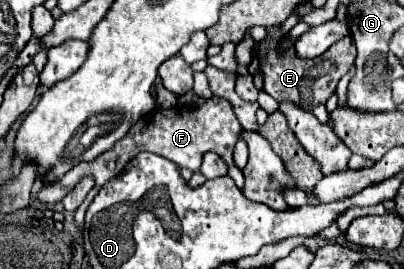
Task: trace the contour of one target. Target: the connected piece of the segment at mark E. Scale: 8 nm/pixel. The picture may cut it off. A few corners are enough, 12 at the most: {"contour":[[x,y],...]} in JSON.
{"contour":[[268,29],[254,47],[264,91],[312,111],[328,101],[356,59],[348,35],[314,59],[272,49]]}

